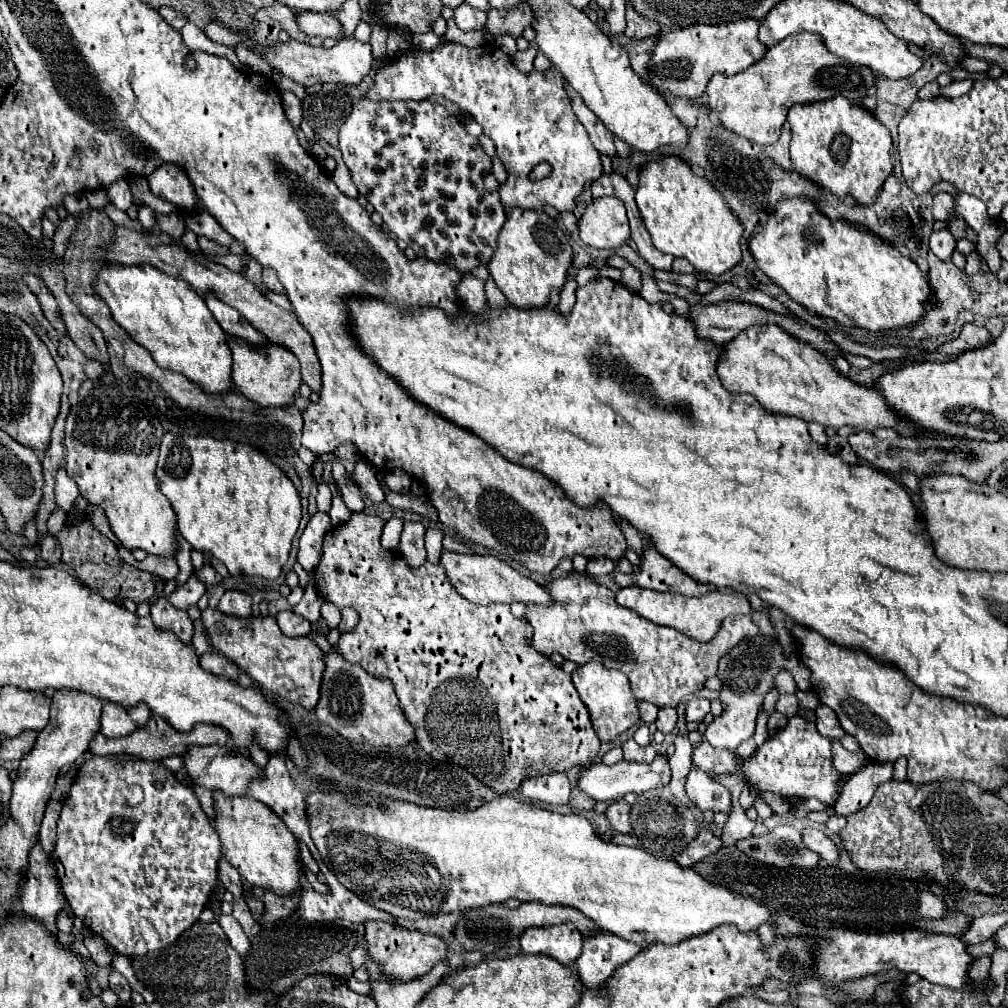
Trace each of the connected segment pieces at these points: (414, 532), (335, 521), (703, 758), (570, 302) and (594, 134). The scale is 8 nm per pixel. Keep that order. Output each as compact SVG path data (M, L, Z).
M404 522L402 538L398 550L412 566L420 566L426 560L426 548L424 548L424 526L420 522Z
M338 489L333 492L332 507L329 516L333 527L347 522L351 516L351 512L343 502L341 492Z
M702 742L698 748L694 748L692 760L694 760L694 766L704 772L730 774L736 768L734 752L712 748L708 742Z
M568 274L568 276L566 276L566 284L564 284L564 288L560 290L560 300L558 300L558 310L560 310L562 314L568 314L568 312L572 310L572 306L574 306L574 302L576 302L576 296L574 296L576 286L578 286L578 284L576 284L574 276Z
M566 84L568 88L568 94L572 98L572 108L574 108L574 114L578 116L578 120L584 124L584 128L588 130L588 136L594 144L594 148L608 156L608 158L614 158L616 156L616 148L614 148L614 140L612 140L612 134L604 128L604 124L600 124L600 120L596 120L596 116L592 116L592 112L588 112L588 106L584 104L584 100L580 100L580 96L570 88L570 84Z

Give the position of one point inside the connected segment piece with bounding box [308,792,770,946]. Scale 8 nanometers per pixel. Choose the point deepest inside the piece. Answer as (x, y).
(413, 862)

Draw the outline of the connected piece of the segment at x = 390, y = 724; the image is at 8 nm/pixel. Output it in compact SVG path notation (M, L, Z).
M340 652L326 654L326 670L320 688L320 702L314 708L320 722L330 724L338 734L352 742L370 744L370 746L392 746L402 748L416 740L412 724L408 724L398 696L388 678L376 678L364 668L348 664Z

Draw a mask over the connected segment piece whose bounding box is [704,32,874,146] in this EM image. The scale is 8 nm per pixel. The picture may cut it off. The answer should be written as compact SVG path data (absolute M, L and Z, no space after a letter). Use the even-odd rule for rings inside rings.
M800 32L768 48L762 60L734 76L712 74L704 92L704 104L708 112L718 112L718 120L726 130L766 146L778 140L786 114L794 104L812 104L836 96L860 102L870 86L874 86L870 68L832 56L816 36Z

